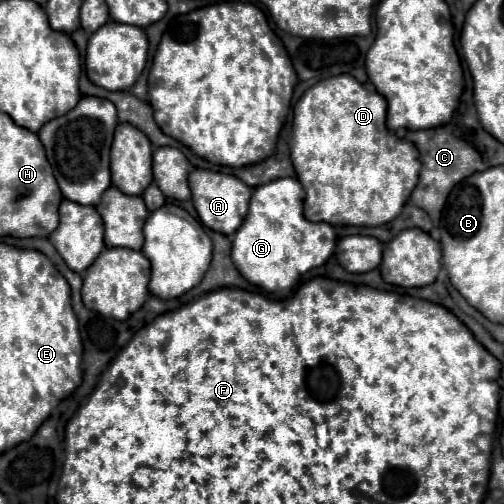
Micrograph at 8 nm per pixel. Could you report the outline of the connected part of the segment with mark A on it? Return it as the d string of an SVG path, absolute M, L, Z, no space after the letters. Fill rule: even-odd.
M194 170L188 176L188 184L192 188L192 202L198 212L198 218L206 228L214 232L222 232L226 236L234 234L236 228L240 228L244 216L248 214L248 200L252 196L250 186L246 186L240 178L232 174L222 174L214 170Z

